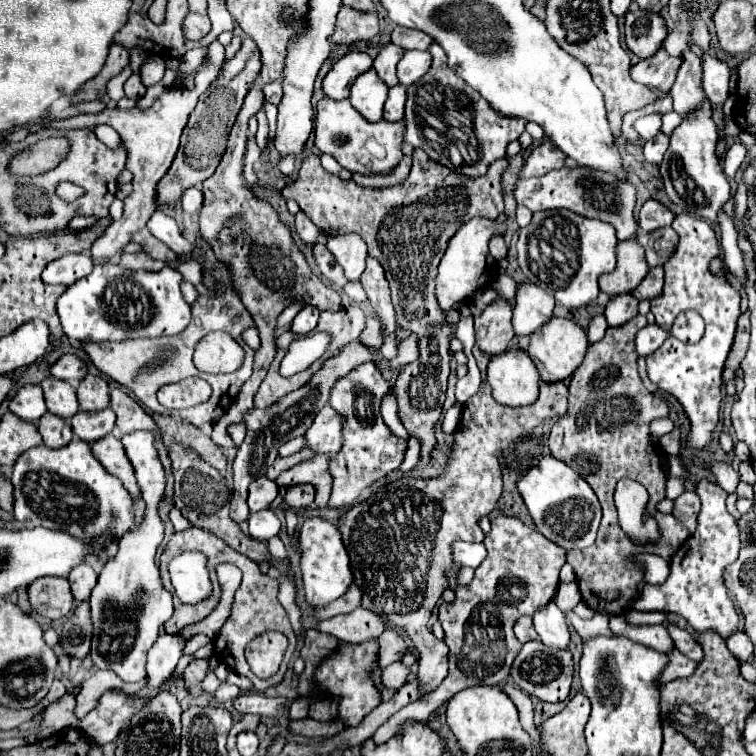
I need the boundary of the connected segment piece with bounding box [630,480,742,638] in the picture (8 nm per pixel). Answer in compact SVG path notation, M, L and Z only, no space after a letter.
M702 480L696 484L696 494L702 500L698 528L684 542L684 546L672 556L670 576L666 584L662 586L646 584L630 608L640 612L656 612L656 610L674 612L684 616L698 632L716 630L720 636L726 638L738 630L738 614L728 596L728 588L724 584L722 572L726 564L738 558L738 552L742 548L740 532L734 516L726 510L728 494L718 484Z

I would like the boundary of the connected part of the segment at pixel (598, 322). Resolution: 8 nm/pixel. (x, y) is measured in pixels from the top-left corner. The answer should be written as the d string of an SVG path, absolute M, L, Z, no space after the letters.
M598 314L597 316L594 316L594 318L590 320L588 328L586 328L588 342L592 344L592 342L596 342L596 340L602 340L602 336L604 336L606 328L608 328L608 324L606 324L606 318L604 318L604 314Z

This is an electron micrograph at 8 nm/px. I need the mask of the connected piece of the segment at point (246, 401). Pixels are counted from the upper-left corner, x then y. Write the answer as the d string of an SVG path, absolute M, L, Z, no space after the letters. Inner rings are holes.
M256 82L250 88L246 100L244 99L242 108L236 118L236 124L234 124L232 132L228 136L228 148L222 156L220 166L216 168L214 176L210 176L204 182L204 206L200 210L200 232L206 238L206 242L212 244L212 250L214 250L216 258L230 270L232 284L234 284L236 292L240 294L244 306L254 314L256 328L260 332L260 348L256 350L256 356L254 356L254 372L252 372L250 380L242 386L242 390L236 396L230 410L224 416L220 416L214 424L212 440L220 448L232 448L234 446L232 438L226 432L226 426L230 426L230 422L242 422L244 420L242 416L254 406L252 404L254 394L260 388L262 380L266 378L268 366L270 366L270 362L276 354L276 348L274 348L274 344L270 344L270 340L274 340L274 320L282 312L282 290L286 290L286 296L290 296L292 302L306 300L308 304L316 306L318 310L336 312L336 310L342 308L340 294L336 290L328 288L326 284L322 284L322 280L312 274L310 266L304 260L304 254L294 244L294 240L290 236L290 230L280 222L280 218L272 210L272 206L268 202L256 198L242 184L242 162L244 162L244 152L246 152L248 122L250 117L263 109L263 106L249 106L250 96L258 96L258 100L264 100L260 82ZM238 212L242 212L242 220L234 224L238 242L236 244L218 244L216 242L218 230L222 230L228 216L238 214Z

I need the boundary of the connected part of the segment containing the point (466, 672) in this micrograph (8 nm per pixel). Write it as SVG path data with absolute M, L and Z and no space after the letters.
M496 516L492 518L492 530L484 538L488 550L486 560L476 568L474 580L468 586L456 590L454 604L442 604L440 622L444 628L444 642L450 648L450 670L444 682L424 698L404 706L392 714L374 734L372 740L380 745L390 736L402 732L406 722L428 722L432 710L448 702L456 692L470 686L496 686L510 676L510 664L522 650L522 644L514 636L514 622L524 614L534 614L540 606L546 606L558 588L558 574L566 562L566 552L542 536L538 530L528 528L520 518Z

